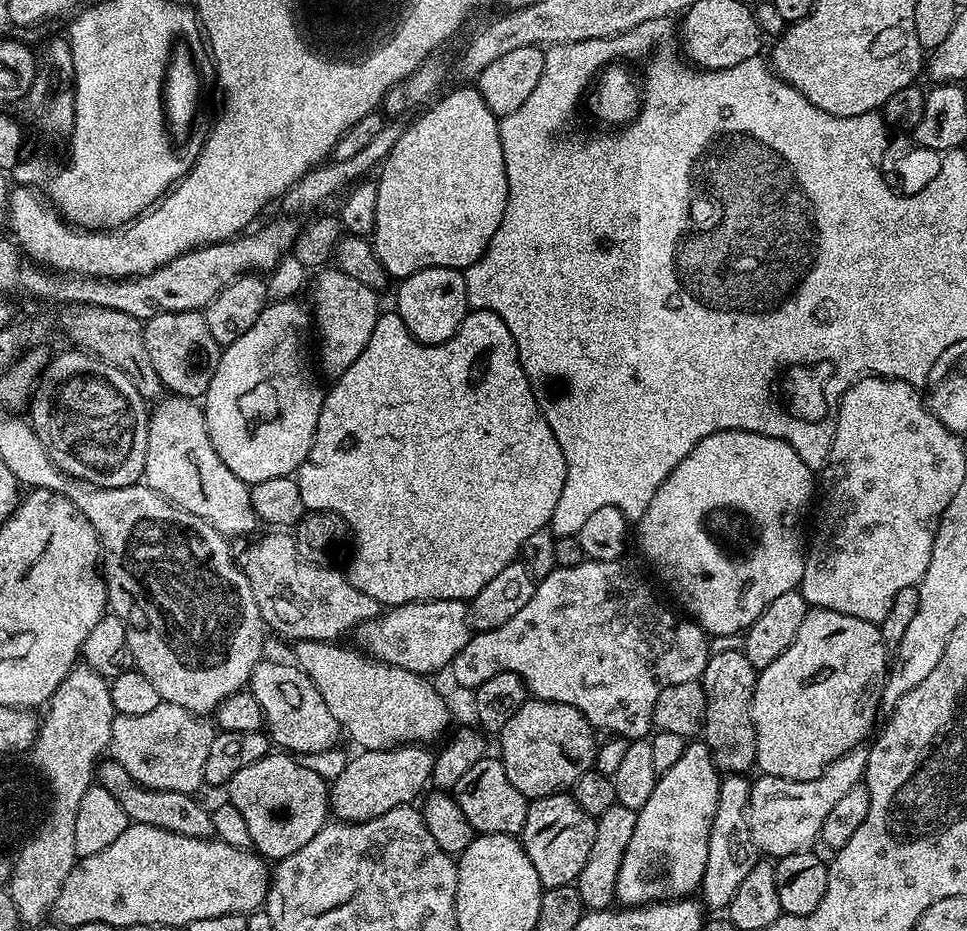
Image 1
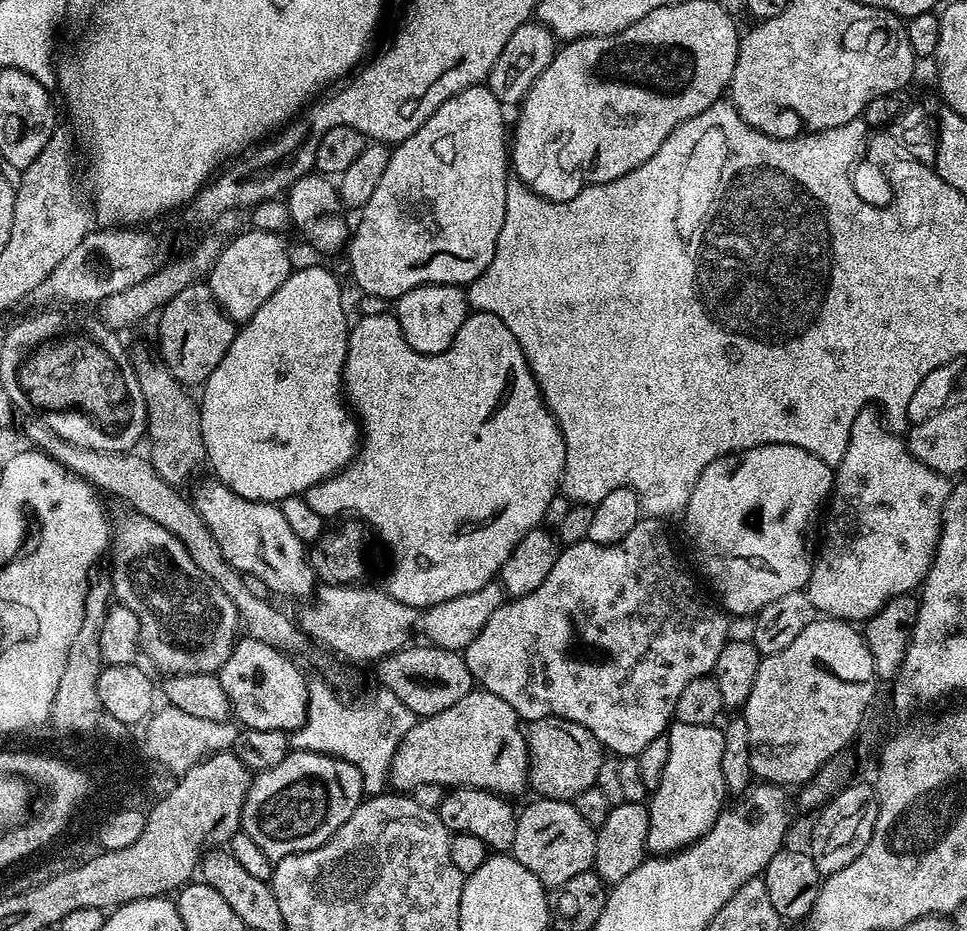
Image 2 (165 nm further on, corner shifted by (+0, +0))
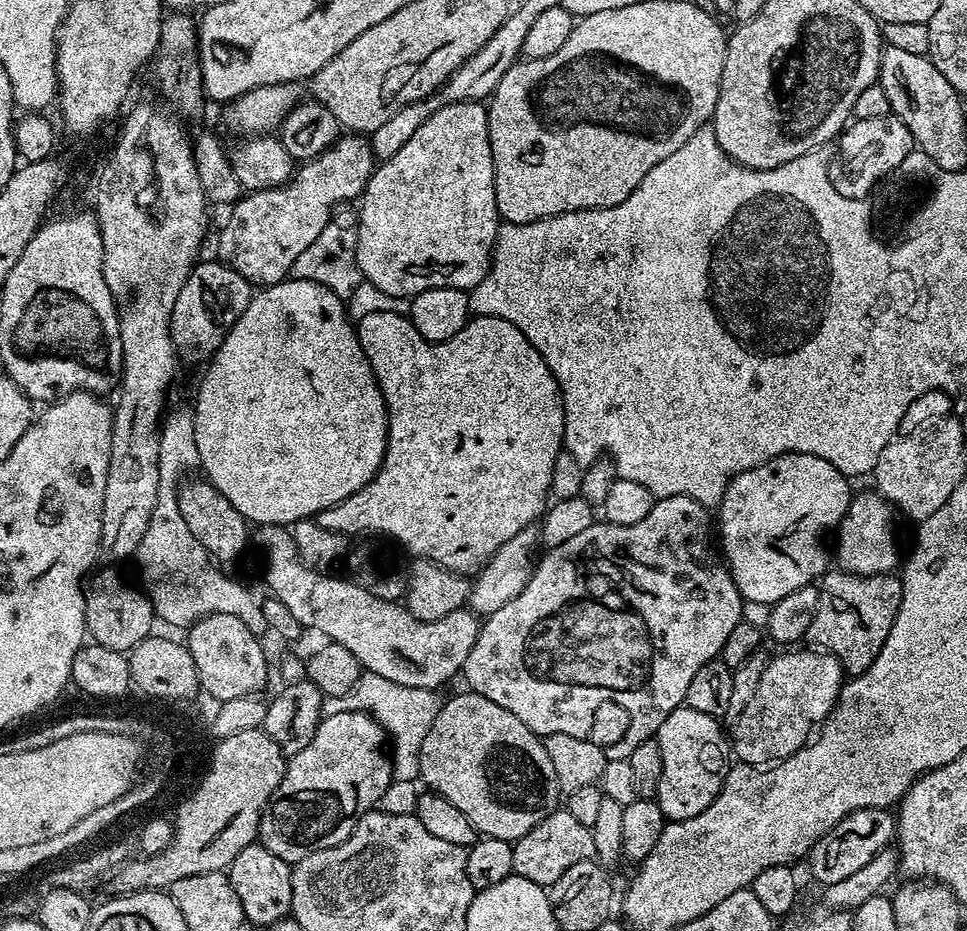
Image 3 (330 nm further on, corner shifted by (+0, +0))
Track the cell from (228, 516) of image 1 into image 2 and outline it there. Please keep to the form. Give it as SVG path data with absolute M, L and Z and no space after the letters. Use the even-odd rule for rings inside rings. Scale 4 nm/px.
M209 478L200 484L200 489L194 495L194 503L200 517L206 522L210 534L218 542L218 550L224 555L224 560L231 568L243 574L245 577L253 576L262 578L266 582L269 593L280 596L308 596L313 595L318 581L309 557L306 555L306 545L303 540L290 530L286 518L282 518L282 510L275 503L266 500L251 500L244 498L242 494L234 494L221 480Z

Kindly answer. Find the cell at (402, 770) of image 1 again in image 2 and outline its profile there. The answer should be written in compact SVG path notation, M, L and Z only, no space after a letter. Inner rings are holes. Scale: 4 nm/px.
M473 690L442 714L417 719L393 756L389 777L391 787L400 794L423 784L442 784L449 789L481 788L516 798L530 784L528 737L510 702L502 702L498 694Z

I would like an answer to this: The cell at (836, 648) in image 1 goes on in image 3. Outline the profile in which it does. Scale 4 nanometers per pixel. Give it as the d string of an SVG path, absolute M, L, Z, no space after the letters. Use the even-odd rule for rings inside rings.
M784 650L781 651L784 652L781 656L773 655L769 659L766 670L762 670L758 690L754 690L754 698L750 698L750 706L746 706L746 710L742 710L742 714L731 725L730 748L735 759L741 764L768 766L773 762L793 756L799 748L803 748L805 744L809 743L810 737L836 707L840 689L846 683L846 673L840 667L836 657L824 650L796 651L800 650Z

